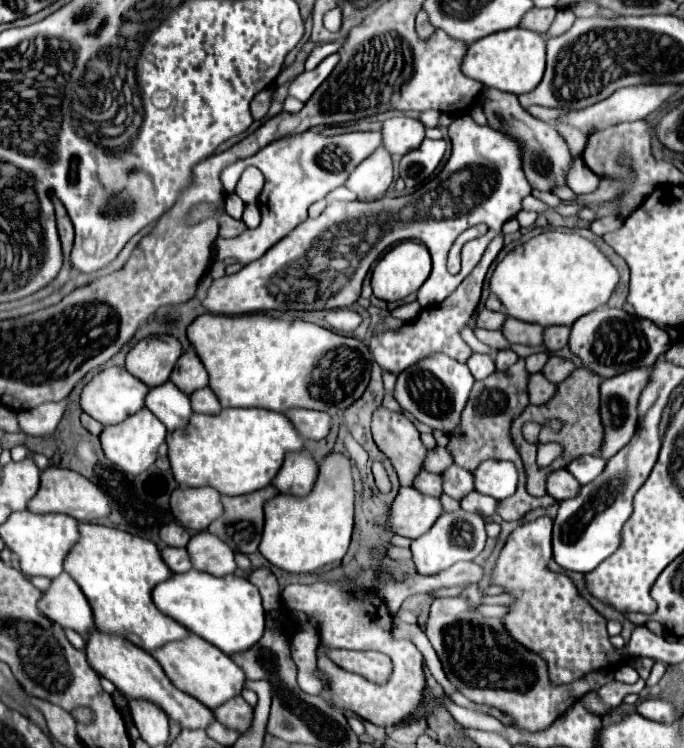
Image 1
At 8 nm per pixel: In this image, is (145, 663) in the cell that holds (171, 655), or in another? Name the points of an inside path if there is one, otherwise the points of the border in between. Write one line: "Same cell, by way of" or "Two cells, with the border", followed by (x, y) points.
Two cells, with the border (152, 653), (152, 656), (158, 660), (166, 676), (176, 685), (176, 688), (187, 692), (190, 696), (194, 696), (200, 702)

